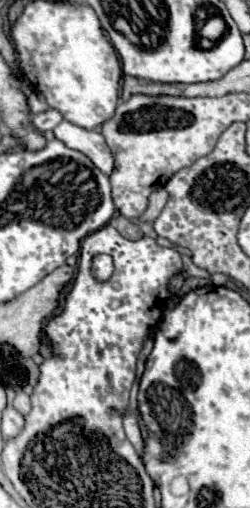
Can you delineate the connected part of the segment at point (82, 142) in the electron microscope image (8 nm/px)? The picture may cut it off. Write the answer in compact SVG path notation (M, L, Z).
M62 120L54 128L54 136L68 148L86 154L94 162L94 166L106 176L114 172L114 156L110 154L110 148L106 146L106 140L98 130L84 130L70 124L68 120Z

